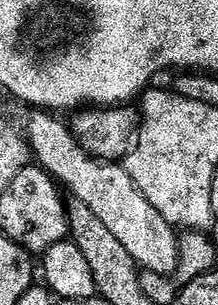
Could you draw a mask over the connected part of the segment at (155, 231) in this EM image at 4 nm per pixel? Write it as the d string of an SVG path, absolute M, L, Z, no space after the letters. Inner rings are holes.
M46 110L24 112L27 113L23 116L21 131L34 163L48 172L70 195L81 198L81 202L85 202L85 206L89 206L89 210L93 210L98 220L116 236L117 242L129 250L140 269L171 276L179 267L180 237L173 225L165 222L165 218L161 218L161 214L149 206L149 198L137 190L122 163L90 156L75 141L70 127L64 121L63 124L59 121L62 119L58 115Z

